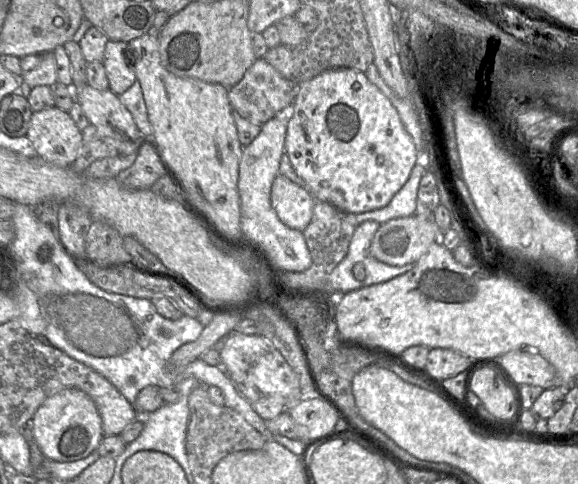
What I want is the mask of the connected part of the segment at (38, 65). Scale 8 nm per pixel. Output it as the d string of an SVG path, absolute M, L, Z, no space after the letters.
M53 52L32 54L20 59L20 79L31 88L54 87L57 82L56 59Z

